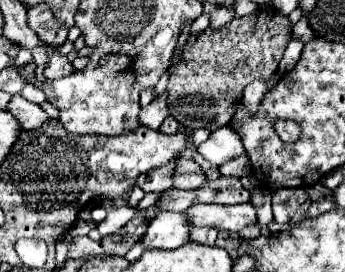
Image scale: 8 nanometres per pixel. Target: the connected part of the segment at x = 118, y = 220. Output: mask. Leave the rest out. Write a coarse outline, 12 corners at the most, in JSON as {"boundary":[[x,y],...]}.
{"boundary":[[124,205],[96,223],[103,237],[116,233],[135,216],[135,209]]}

